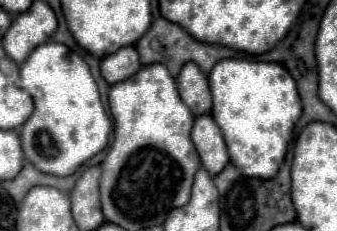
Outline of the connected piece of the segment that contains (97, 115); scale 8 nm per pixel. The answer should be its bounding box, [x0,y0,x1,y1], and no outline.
[16,42,112,176]

